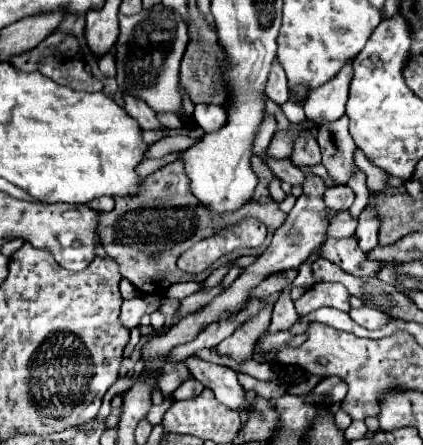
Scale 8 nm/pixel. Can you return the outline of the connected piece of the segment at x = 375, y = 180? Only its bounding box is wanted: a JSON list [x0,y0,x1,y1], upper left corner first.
[355,148,387,192]

